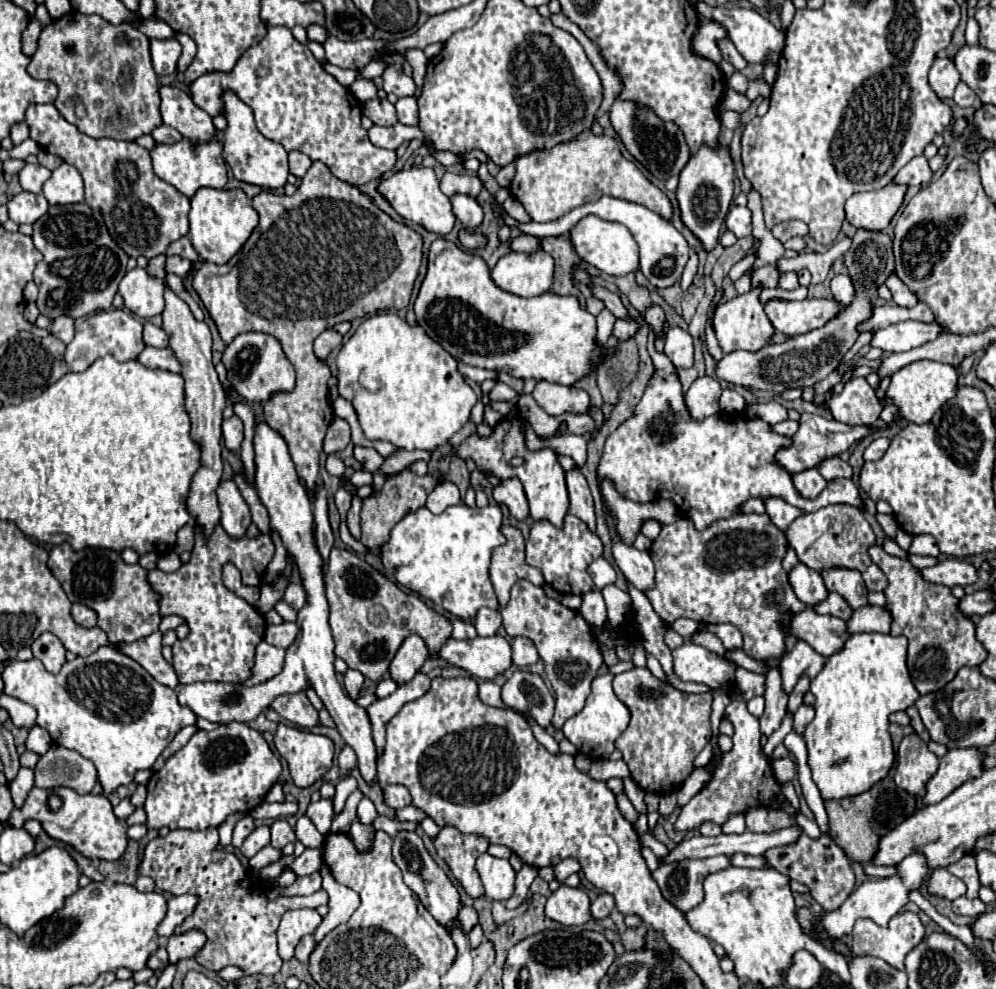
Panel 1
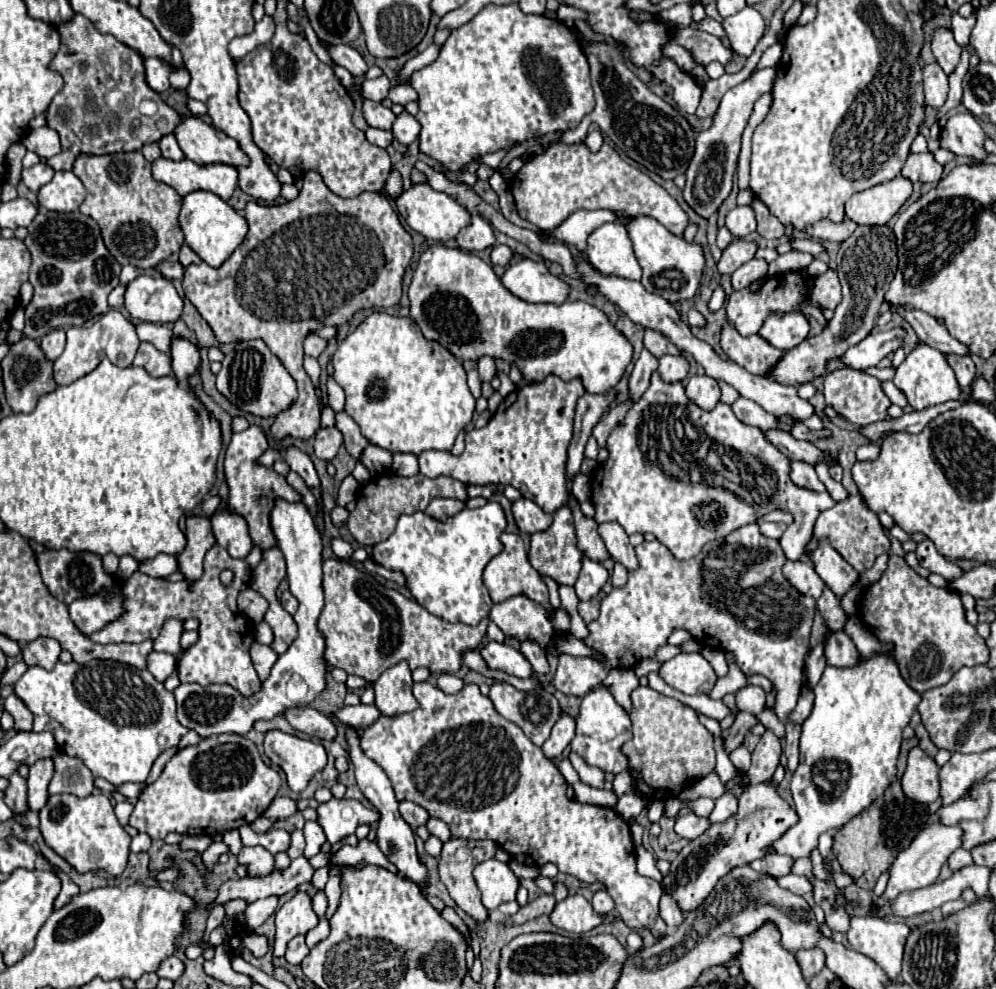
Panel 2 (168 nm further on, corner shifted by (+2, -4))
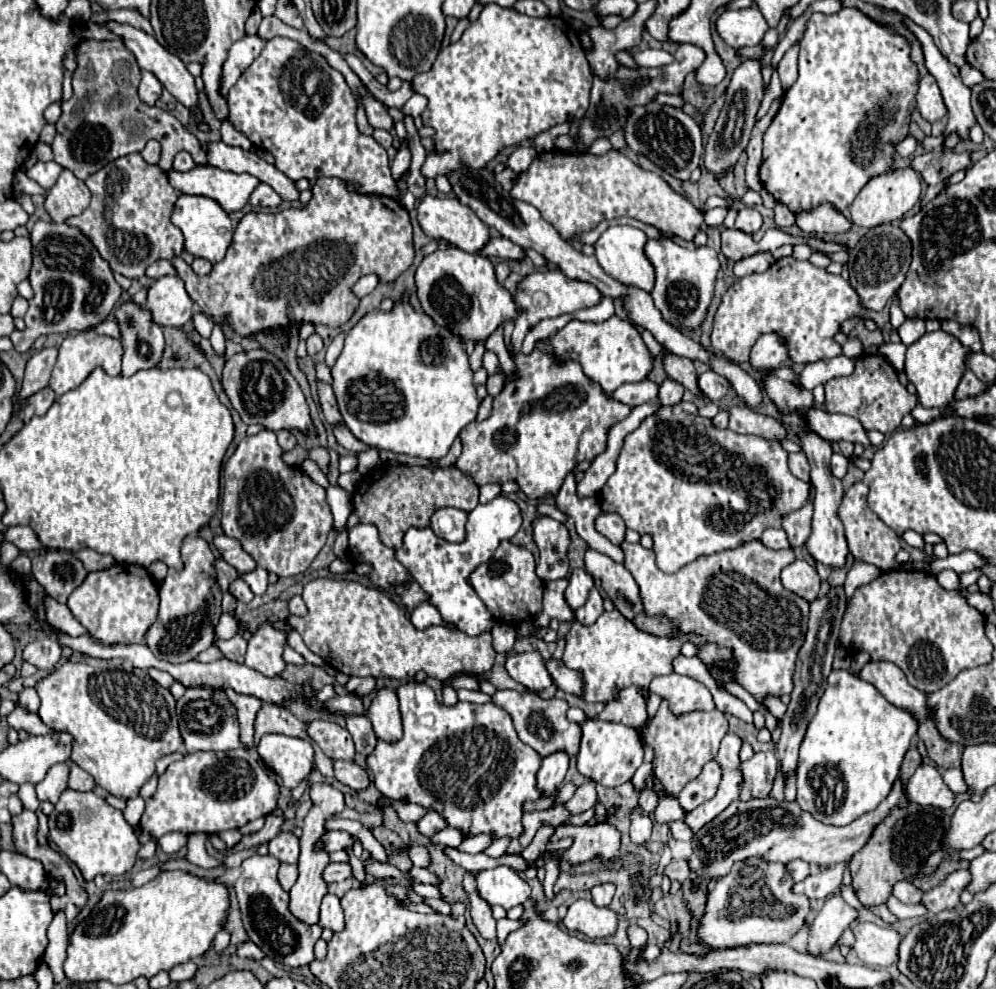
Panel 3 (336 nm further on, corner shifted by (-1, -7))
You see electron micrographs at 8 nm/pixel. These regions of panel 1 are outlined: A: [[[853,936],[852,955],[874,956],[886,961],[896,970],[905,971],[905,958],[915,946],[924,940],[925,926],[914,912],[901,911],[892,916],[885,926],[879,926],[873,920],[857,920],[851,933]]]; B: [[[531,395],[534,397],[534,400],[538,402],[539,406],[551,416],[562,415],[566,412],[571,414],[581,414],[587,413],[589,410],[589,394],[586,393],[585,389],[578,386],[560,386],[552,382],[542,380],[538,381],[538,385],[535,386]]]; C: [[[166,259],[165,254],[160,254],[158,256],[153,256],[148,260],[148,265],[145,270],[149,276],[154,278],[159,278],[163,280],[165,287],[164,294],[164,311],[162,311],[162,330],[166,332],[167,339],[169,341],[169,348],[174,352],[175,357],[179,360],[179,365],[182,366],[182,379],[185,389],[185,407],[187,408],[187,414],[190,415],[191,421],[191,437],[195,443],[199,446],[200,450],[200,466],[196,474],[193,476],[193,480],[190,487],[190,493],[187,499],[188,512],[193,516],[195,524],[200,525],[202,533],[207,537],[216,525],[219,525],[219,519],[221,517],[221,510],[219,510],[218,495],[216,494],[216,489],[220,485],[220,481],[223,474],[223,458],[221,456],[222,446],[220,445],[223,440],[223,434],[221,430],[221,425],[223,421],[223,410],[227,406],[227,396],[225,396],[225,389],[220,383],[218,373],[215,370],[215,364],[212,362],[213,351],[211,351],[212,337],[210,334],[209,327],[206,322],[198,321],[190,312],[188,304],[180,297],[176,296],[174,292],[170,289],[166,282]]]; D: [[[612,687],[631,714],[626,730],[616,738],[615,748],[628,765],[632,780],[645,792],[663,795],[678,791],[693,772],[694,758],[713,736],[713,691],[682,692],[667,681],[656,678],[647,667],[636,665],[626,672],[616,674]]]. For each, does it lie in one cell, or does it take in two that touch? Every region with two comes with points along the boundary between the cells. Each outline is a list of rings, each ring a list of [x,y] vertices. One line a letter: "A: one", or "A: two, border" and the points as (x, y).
A: one
B: one
C: one
D: one

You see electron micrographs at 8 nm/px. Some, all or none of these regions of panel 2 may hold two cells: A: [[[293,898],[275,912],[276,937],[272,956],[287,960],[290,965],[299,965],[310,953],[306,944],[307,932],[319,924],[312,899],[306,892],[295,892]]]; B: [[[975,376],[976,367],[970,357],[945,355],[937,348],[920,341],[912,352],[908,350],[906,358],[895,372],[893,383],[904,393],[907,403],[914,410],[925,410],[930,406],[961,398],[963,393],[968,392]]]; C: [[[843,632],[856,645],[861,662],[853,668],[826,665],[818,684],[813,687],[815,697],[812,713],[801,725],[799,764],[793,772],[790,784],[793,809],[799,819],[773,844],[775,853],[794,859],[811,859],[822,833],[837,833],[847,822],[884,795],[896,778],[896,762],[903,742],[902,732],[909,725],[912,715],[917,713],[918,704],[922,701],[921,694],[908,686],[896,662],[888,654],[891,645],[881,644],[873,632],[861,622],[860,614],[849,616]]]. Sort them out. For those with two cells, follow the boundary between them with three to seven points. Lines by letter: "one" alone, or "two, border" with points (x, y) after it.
A: two, border (305, 934), (297, 933), (286, 944), (283, 957)
B: two, border (946, 355), (947, 364), (954, 372), (955, 379), (963, 392)
C: one

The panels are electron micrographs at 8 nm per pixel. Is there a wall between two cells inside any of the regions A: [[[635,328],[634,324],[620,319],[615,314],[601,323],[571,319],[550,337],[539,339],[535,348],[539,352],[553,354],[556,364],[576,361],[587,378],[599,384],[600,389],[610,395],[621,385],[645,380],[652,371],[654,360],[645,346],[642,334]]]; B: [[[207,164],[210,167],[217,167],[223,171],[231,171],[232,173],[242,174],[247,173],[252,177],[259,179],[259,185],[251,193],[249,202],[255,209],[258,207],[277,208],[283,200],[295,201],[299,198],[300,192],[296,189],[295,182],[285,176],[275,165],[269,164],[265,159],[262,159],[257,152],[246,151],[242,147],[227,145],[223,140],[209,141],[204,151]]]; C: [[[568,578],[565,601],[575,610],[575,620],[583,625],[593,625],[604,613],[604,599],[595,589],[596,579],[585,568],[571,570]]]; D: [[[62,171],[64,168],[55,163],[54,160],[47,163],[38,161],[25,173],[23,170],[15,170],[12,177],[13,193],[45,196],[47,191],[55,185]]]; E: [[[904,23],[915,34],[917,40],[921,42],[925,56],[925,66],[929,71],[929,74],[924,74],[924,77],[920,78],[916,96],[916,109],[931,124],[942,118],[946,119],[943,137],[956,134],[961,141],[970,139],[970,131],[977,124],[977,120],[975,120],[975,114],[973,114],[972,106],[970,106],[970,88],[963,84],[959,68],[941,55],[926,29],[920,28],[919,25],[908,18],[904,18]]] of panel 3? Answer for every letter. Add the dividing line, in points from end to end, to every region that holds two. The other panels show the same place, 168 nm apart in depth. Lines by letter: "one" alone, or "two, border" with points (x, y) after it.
A: one
B: two, border (260, 182), (268, 184), (284, 199)
C: two, border (594, 587), (586, 601), (575, 610)
D: two, border (24, 173), (35, 181), (46, 191)
E: two, border (929, 74), (936, 81), (943, 103), (946, 106), (947, 112), (945, 117)

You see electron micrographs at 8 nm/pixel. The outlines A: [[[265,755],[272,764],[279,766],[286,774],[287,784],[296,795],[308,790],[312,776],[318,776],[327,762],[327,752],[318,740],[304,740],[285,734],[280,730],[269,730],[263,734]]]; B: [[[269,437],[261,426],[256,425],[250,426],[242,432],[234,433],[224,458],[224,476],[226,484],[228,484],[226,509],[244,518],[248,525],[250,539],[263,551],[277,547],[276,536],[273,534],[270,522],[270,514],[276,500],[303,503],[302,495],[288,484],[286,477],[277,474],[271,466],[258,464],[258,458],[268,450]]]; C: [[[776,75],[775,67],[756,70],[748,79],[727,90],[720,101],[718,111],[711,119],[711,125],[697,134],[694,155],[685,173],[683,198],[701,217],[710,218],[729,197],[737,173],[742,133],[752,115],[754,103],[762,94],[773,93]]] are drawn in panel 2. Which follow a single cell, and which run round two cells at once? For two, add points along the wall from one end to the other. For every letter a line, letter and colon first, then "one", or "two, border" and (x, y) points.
A: one
B: one
C: one

